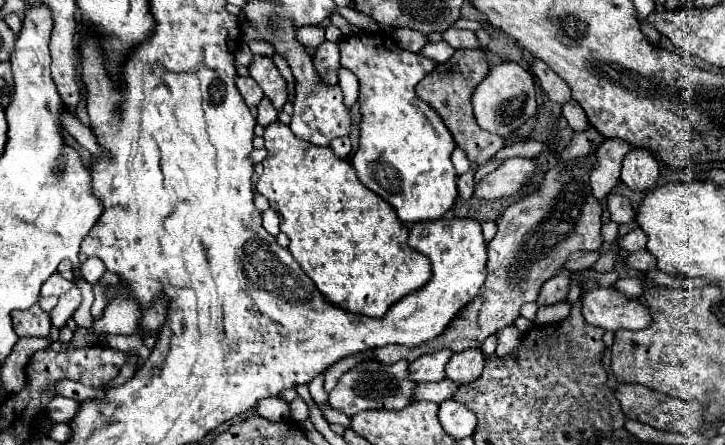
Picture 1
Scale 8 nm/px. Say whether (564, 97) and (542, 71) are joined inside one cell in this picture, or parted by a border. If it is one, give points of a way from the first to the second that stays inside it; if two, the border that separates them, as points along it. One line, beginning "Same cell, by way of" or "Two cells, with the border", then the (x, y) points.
Same cell, by way of (546, 81)

